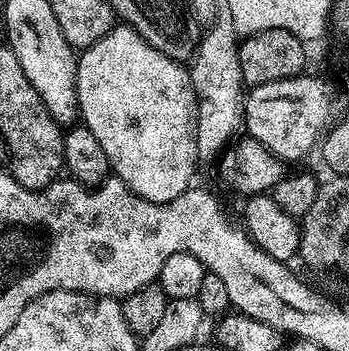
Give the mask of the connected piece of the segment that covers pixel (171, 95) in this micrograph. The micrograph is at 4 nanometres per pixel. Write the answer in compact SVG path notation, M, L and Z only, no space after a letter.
M126 26L112 28L105 38L82 49L78 62L75 89L79 95L79 115L105 149L111 172L133 194L149 202L173 202L173 198L192 187L195 167L201 164L195 137L197 101L190 71L180 61L151 46L137 30Z

